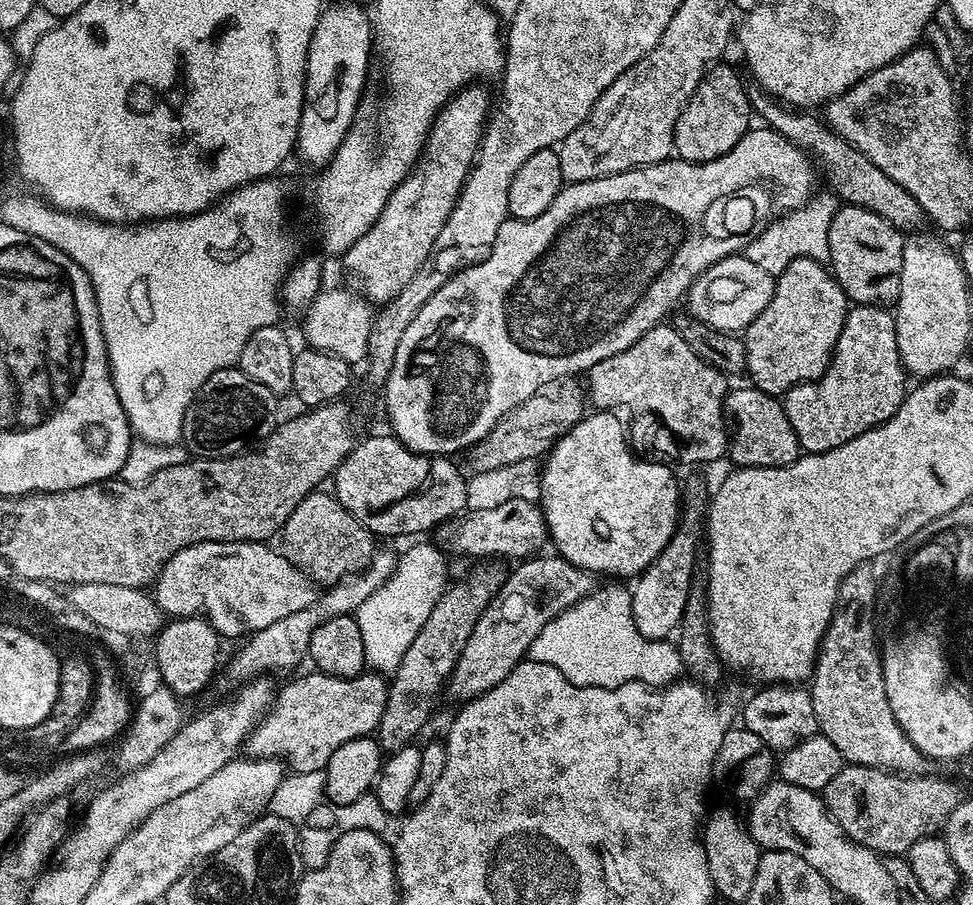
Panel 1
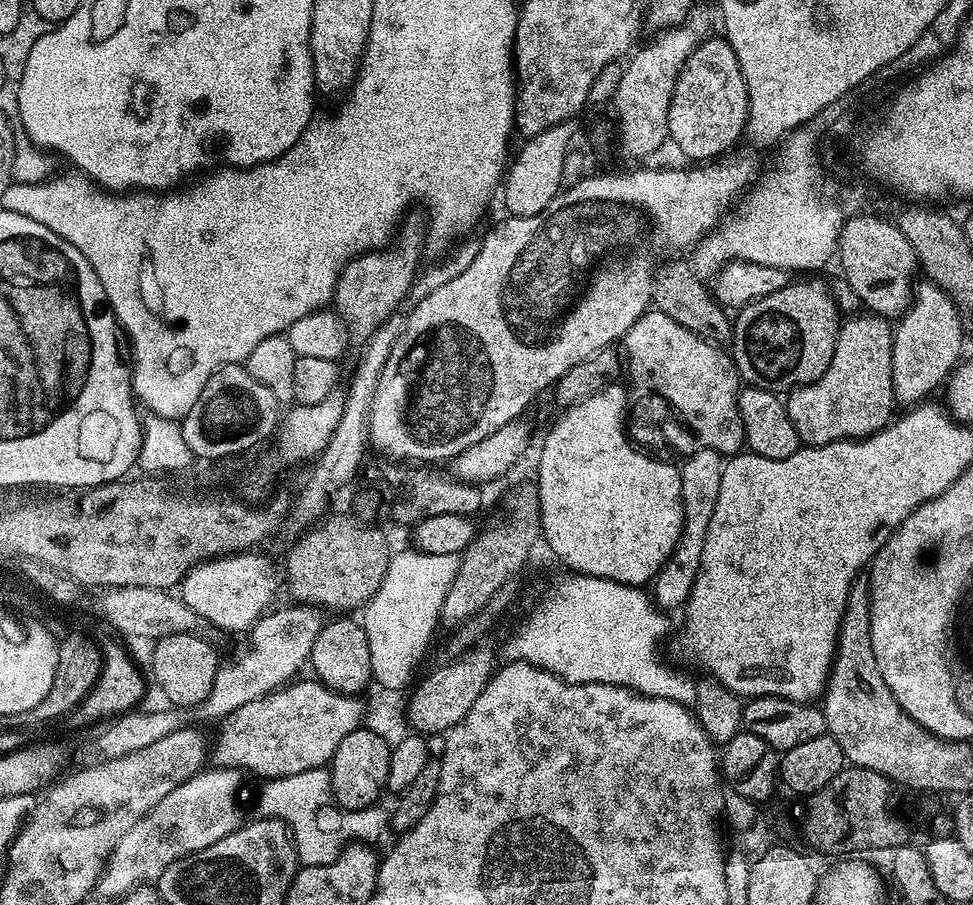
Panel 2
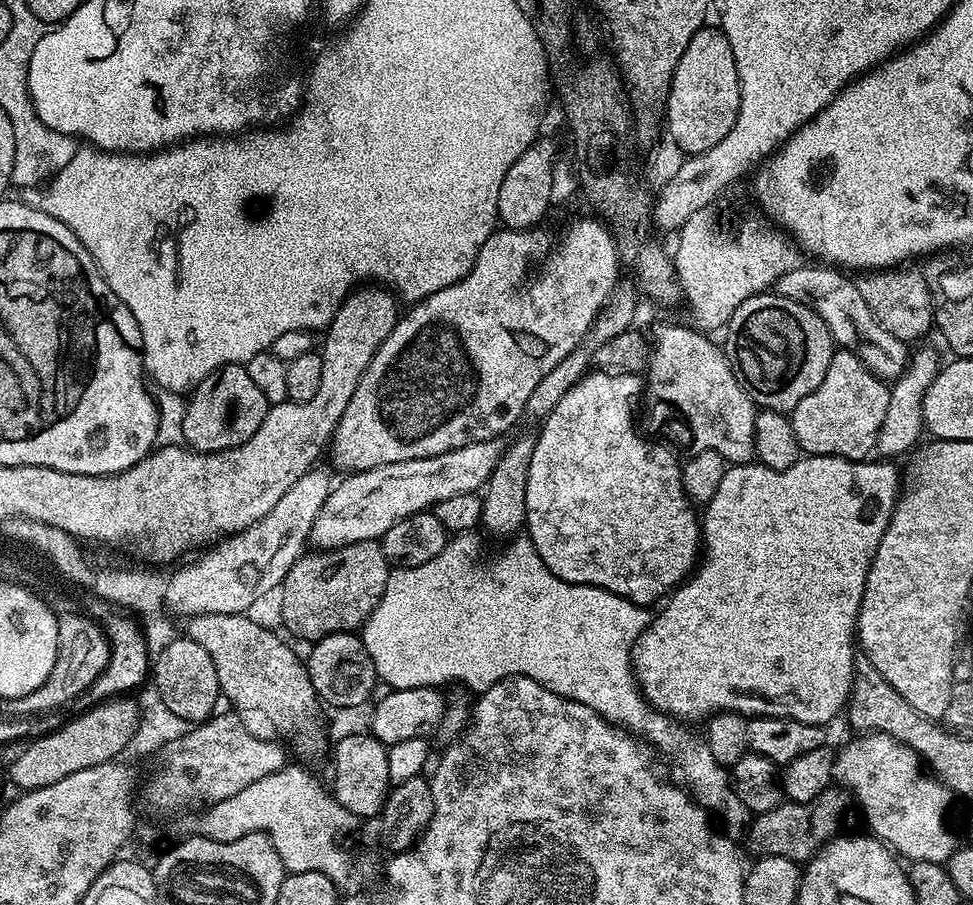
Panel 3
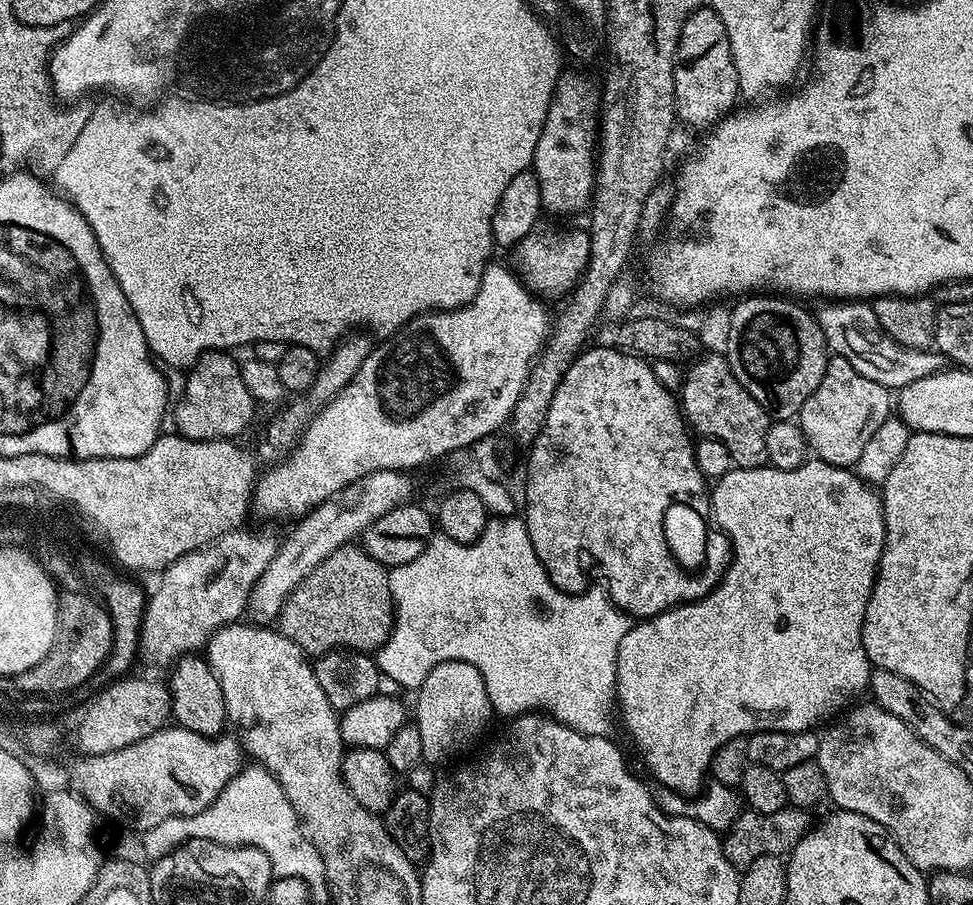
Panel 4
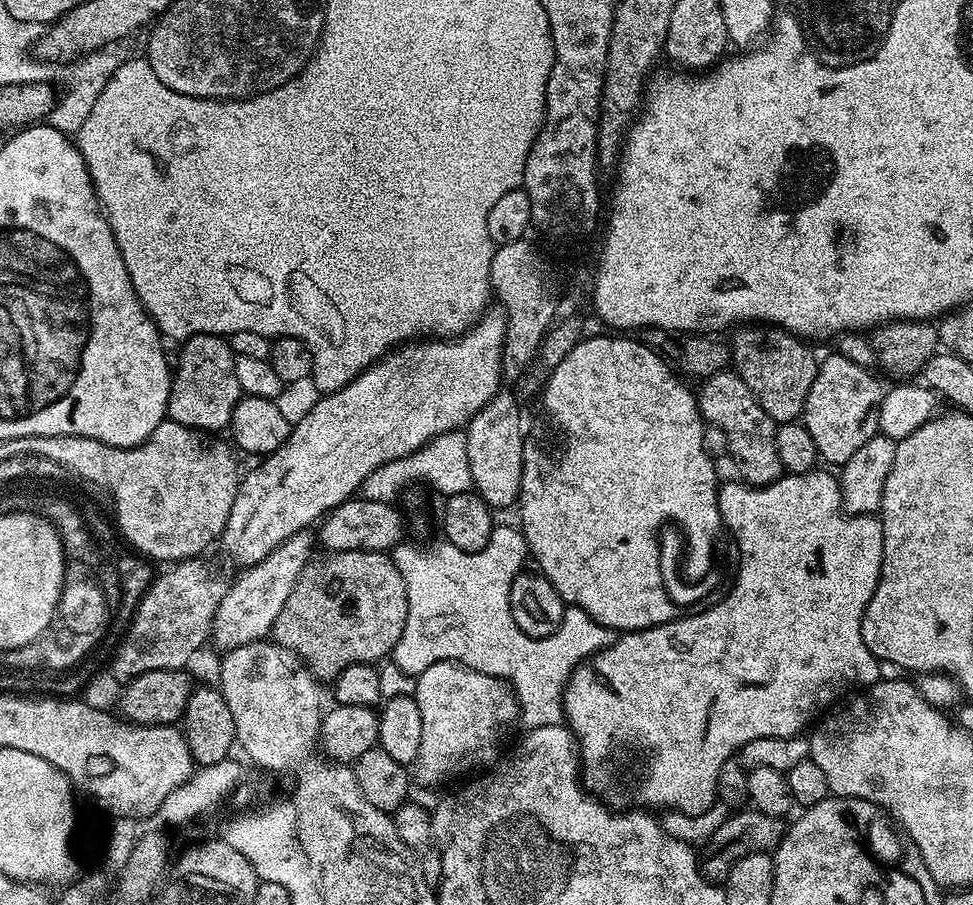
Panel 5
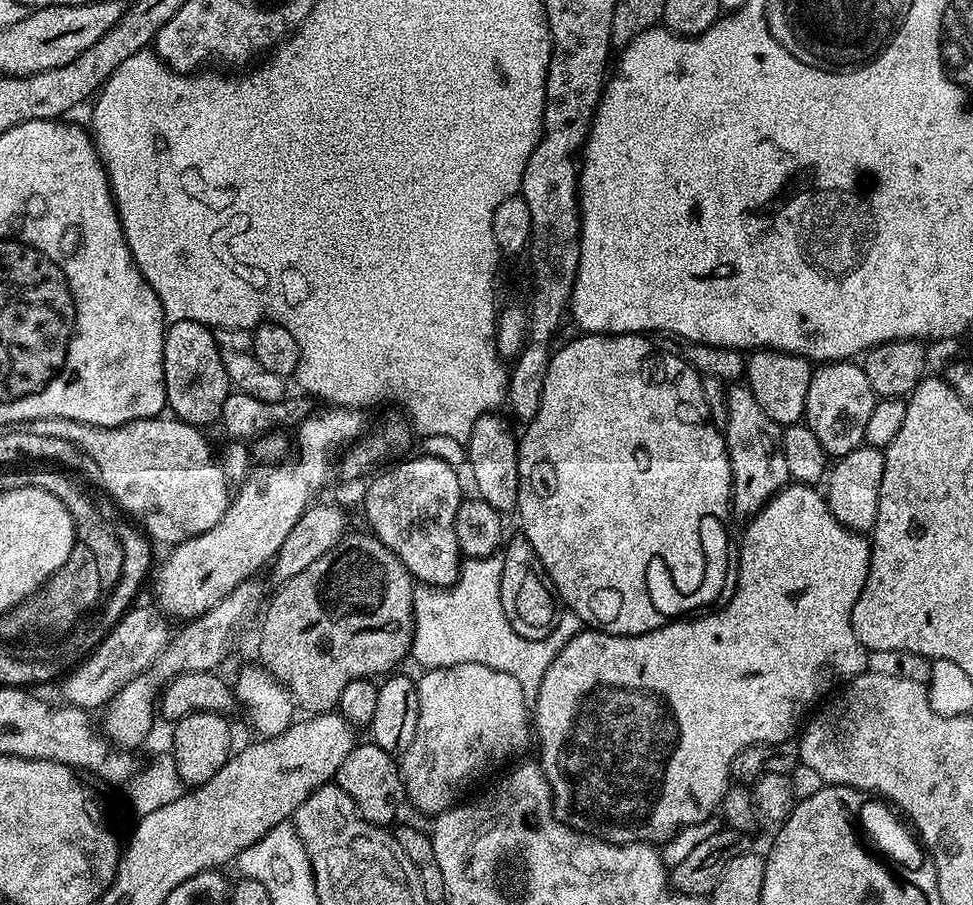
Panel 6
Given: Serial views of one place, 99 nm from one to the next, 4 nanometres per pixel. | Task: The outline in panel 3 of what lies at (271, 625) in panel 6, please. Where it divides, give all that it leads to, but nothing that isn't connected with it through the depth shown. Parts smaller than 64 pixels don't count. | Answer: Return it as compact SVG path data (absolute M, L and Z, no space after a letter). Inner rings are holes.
M375 540L309 551L290 566L290 574L278 592L285 626L307 642L335 632L363 629L386 590L389 571L390 561Z

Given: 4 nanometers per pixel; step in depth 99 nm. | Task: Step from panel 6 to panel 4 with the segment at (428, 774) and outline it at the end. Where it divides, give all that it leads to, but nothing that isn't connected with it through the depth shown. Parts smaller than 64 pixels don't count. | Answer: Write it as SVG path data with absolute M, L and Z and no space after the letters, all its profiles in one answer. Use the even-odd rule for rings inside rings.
M451 660L434 666L415 696L414 723L418 734L422 734L422 754L427 763L440 764L462 751L494 716L482 674L478 674L470 662Z

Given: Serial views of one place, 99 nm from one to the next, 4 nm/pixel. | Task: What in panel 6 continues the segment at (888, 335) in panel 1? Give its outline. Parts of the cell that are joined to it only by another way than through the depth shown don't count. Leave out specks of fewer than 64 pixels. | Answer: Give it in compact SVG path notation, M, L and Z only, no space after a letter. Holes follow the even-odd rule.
M833 360L813 367L810 378L810 390L806 390L806 410L804 420L810 430L814 430L814 438L822 442L829 457L839 458L850 454L850 450L861 447L865 443L866 422L870 422L870 414L874 414L874 406L878 397L870 386L870 378L866 378L863 367L852 360Z

